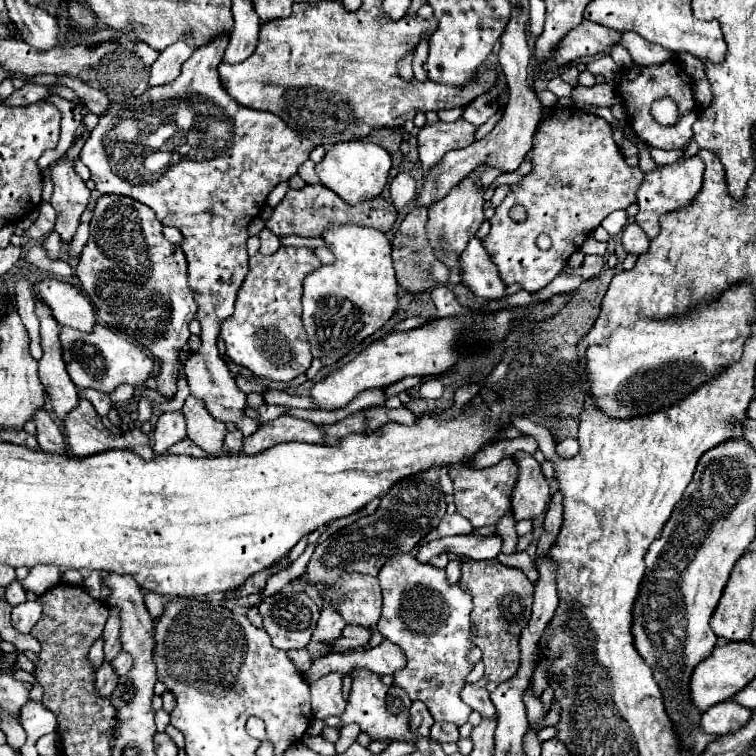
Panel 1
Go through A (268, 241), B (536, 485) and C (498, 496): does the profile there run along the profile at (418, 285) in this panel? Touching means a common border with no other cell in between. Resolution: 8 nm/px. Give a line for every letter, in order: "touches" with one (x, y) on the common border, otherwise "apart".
A: apart
B: apart
C: apart

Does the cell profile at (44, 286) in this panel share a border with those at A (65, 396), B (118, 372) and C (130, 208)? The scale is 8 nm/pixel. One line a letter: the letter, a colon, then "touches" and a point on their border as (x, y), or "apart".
A: touches (49, 312)
B: touches (80, 329)
C: touches (90, 301)

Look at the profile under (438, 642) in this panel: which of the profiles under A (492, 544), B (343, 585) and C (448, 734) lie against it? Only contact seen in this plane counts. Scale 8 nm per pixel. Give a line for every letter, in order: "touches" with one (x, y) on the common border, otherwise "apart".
A: touches (420, 562)
B: touches (381, 599)
C: touches (447, 721)

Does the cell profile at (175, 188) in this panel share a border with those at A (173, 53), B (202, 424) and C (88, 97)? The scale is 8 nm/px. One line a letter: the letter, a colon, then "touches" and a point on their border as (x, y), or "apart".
A: touches (177, 76)
B: touches (208, 409)
C: touches (106, 109)

